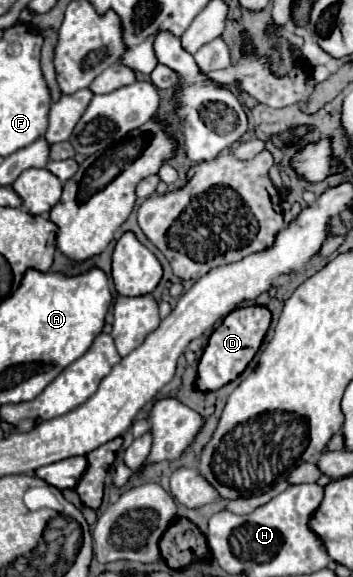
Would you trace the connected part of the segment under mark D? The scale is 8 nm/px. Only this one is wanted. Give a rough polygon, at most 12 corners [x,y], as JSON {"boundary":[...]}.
{"boundary":[[266,306],[232,310],[200,358],[198,388],[238,378],[264,340]]}

